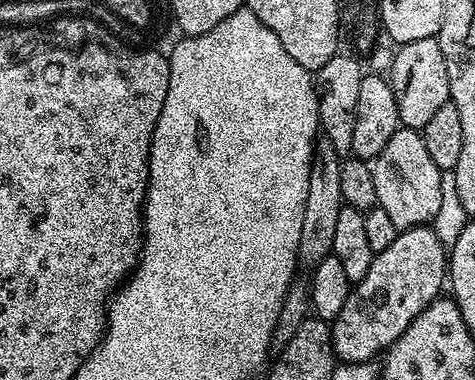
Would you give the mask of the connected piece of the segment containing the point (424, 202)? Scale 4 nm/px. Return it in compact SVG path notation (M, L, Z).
M398 128L395 134L391 134L391 142L383 146L383 150L372 161L373 177L375 178L375 194L377 195L377 207L387 212L398 230L432 225L436 214L439 213L439 204L442 201L441 176L443 169L435 166L431 160L431 154L427 151L427 142L423 142L420 131L416 128Z

